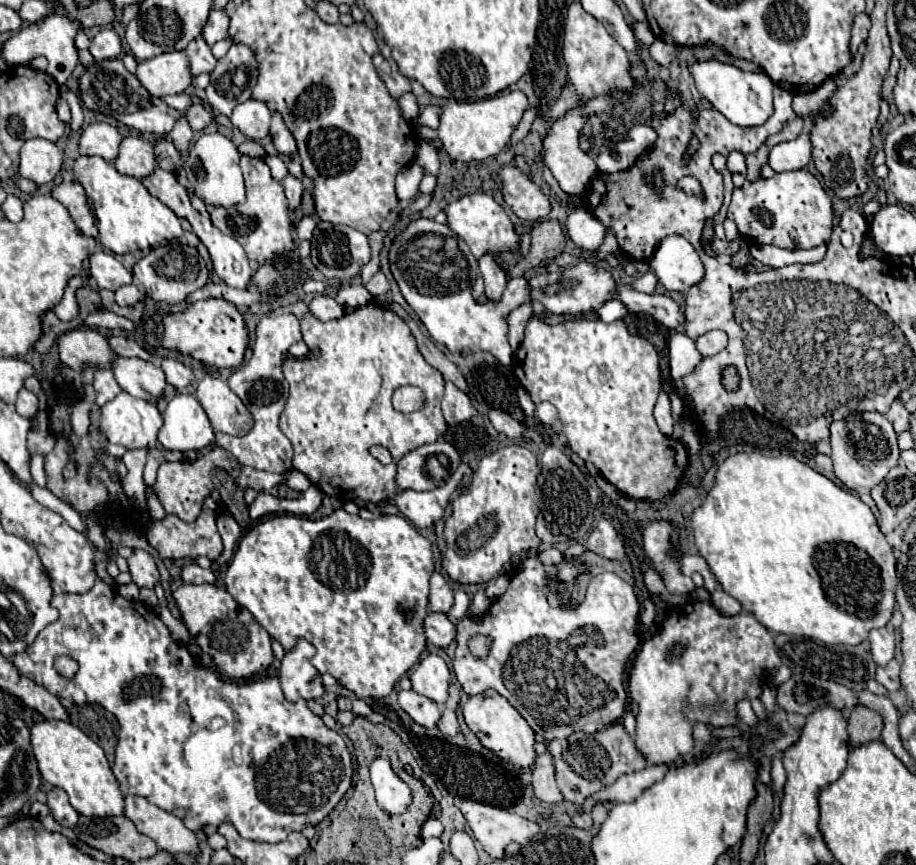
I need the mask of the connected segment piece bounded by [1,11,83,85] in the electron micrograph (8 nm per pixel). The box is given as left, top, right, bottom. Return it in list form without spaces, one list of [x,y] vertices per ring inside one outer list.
[[[53,11],[49,13],[45,19],[37,21],[37,23],[31,23],[27,27],[23,27],[15,37],[7,39],[3,43],[3,51],[1,51],[1,57],[3,61],[7,61],[9,65],[23,65],[39,55],[47,57],[49,61],[49,75],[59,83],[63,85],[73,69],[79,65],[79,57],[77,57],[77,47],[75,47],[75,35],[81,31],[81,23],[69,15],[61,15],[59,11]]]

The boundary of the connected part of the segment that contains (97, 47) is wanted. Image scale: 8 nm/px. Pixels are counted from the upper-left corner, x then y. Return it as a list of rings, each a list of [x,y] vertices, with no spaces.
[[[101,29],[89,47],[91,55],[97,61],[105,61],[105,59],[117,59],[121,55],[121,39],[113,29]]]

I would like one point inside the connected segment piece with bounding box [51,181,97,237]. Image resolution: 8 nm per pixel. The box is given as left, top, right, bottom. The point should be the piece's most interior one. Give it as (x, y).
(71, 195)

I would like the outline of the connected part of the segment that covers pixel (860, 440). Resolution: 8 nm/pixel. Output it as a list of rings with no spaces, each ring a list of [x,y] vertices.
[[[851,413],[841,421],[831,423],[831,461],[837,479],[851,491],[873,487],[883,481],[899,461],[897,435],[893,425],[879,413]]]

